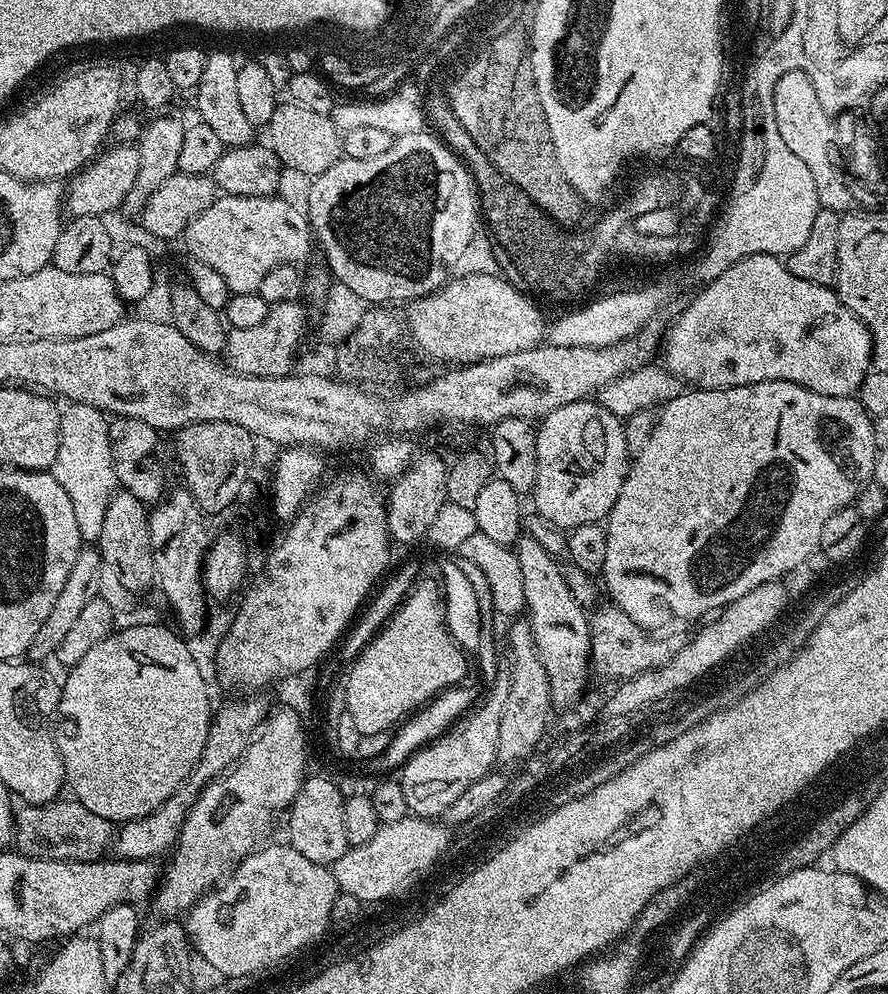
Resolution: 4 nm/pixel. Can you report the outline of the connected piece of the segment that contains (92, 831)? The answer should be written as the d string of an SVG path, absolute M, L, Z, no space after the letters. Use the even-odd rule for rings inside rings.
M57 798L51 804L24 804L14 812L14 844L20 855L38 858L39 860L98 860L104 852L113 847L113 821L94 814L94 810L86 810L75 798Z

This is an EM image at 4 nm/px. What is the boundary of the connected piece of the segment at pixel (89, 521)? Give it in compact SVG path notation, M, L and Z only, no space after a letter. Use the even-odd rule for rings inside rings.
M69 403L67 407L60 414L58 458L50 471L54 478L58 478L58 483L62 485L62 490L66 490L74 506L81 541L96 542L105 521L106 508L118 491L108 433L110 420L100 409L89 404Z

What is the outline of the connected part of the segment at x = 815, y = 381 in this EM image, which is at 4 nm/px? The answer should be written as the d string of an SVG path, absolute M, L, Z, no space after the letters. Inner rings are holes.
M754 254L734 262L726 274L703 285L691 297L688 309L676 325L671 325L662 348L662 364L688 386L696 388L733 388L767 380L794 382L827 396L859 393L872 368L872 335L840 297L827 284L794 278L779 256Z

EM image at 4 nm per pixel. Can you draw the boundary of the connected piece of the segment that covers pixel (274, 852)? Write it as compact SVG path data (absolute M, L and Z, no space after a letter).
M287 842L266 847L249 853L227 879L206 892L186 913L186 931L195 955L224 978L256 975L287 961L291 952L306 947L315 936L330 928L332 907L338 895L331 871L325 865L310 862L310 858L302 858Z

